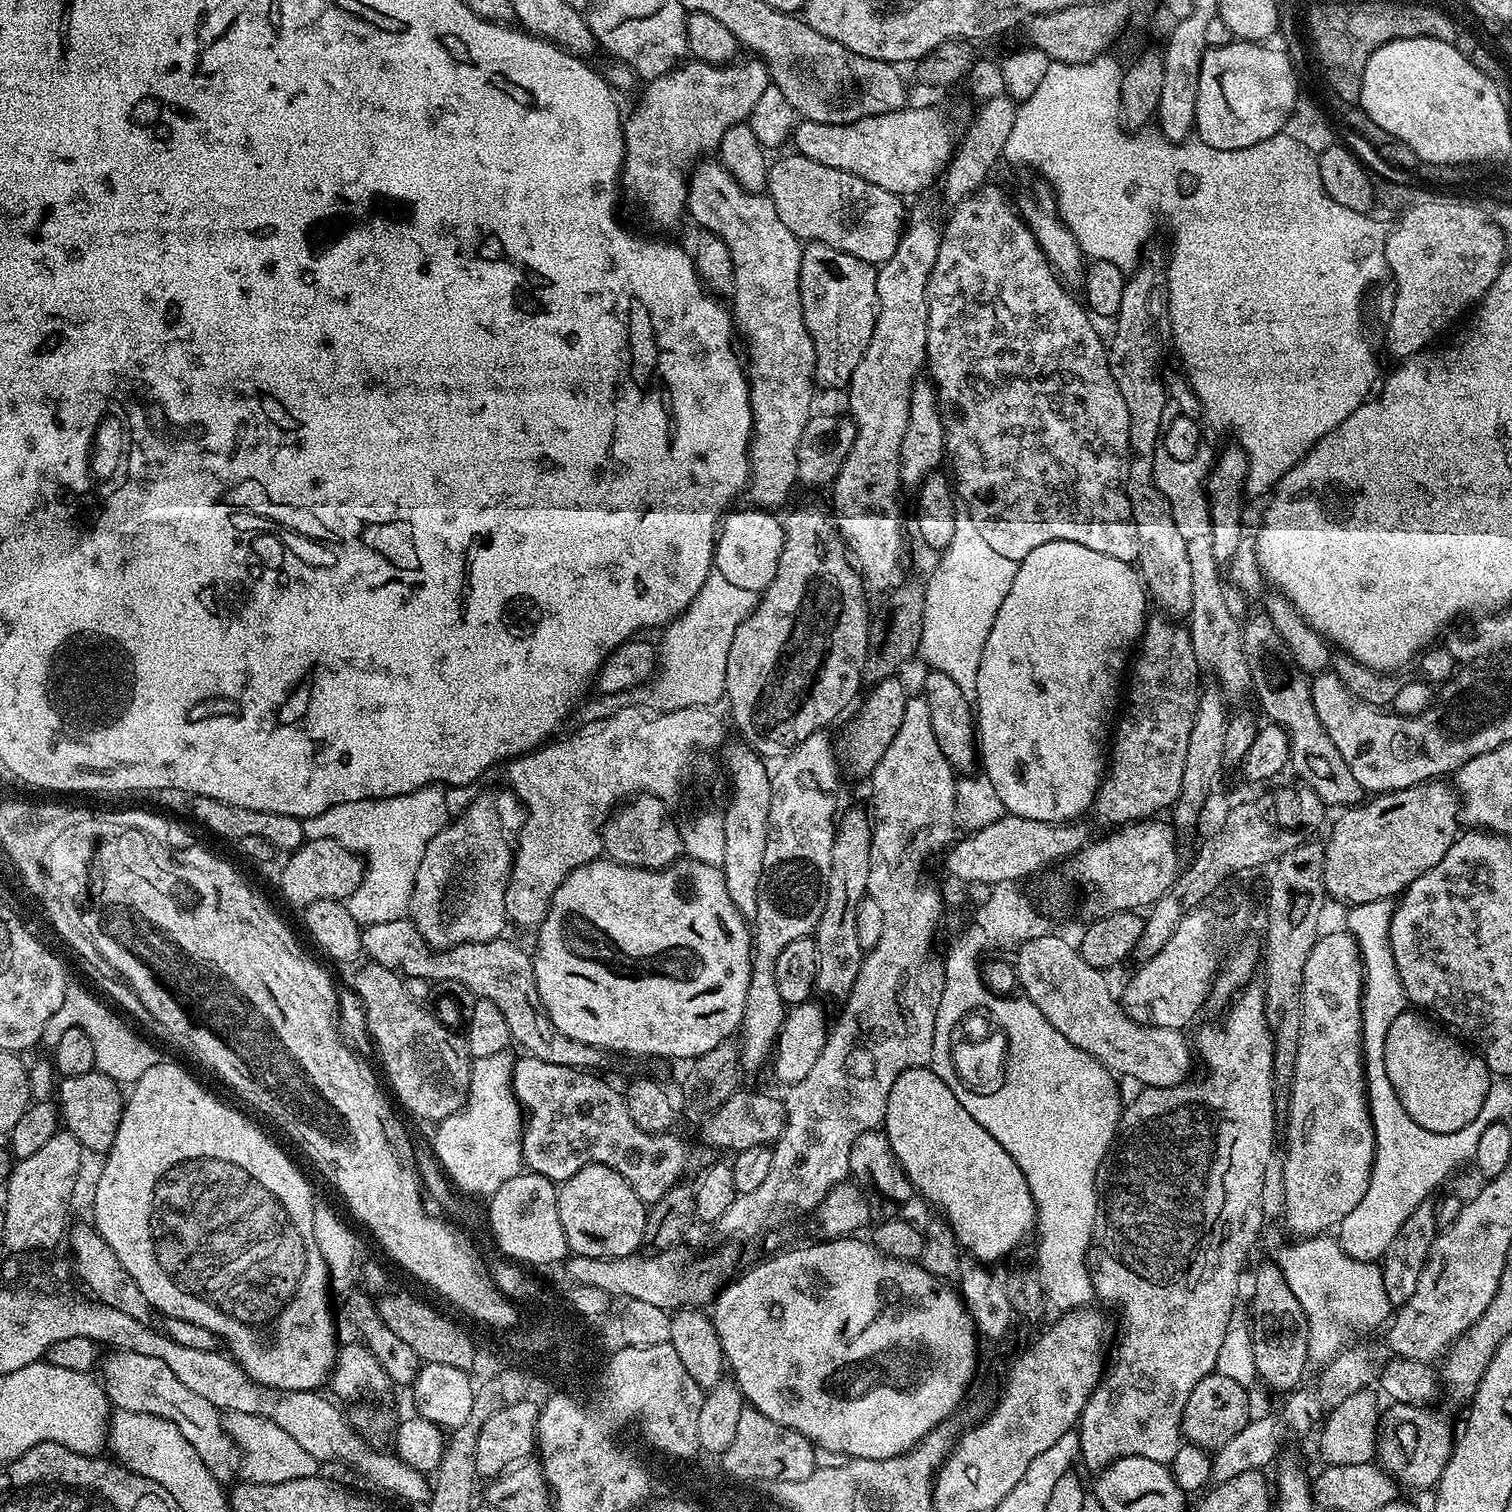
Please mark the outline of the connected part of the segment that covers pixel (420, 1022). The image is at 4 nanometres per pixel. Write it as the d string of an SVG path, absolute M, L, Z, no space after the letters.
M371 962L361 963L356 970L352 976L352 988L364 1007L368 1032L376 1043L376 1052L384 1063L384 1072L396 1091L398 1104L400 1099L399 1107L431 1122L442 1121L460 1111L462 1089L470 1067L461 1041L459 1044L448 1033L447 1026L424 1009L423 1003L406 994L404 980L397 973Z

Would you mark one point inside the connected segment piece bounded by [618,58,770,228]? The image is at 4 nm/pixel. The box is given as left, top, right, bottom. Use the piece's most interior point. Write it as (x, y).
(684, 112)

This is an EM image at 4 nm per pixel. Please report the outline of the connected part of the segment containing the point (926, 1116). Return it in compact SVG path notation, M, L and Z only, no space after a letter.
M931 1067L911 1068L902 1074L890 1086L890 1098L886 1102L886 1114L882 1131L888 1137L890 1150L900 1163L900 1169L910 1178L917 1192L936 1208L946 1221L952 1233L956 1235L957 1245L973 1261L984 1266L992 1266L995 1260L1008 1256L1024 1240L1028 1231L1033 1231L1036 1222L1036 1203L1030 1194L1030 1186L1018 1170L1018 1162L998 1146L994 1134L982 1130L974 1118L970 1118L970 1110L954 1098L954 1090L938 1078Z

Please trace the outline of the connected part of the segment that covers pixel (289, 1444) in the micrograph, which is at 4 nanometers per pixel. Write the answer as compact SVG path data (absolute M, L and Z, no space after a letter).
M229 1412L224 1416L224 1430L240 1451L239 1475L253 1484L277 1484L290 1482L294 1478L310 1478L317 1475L318 1462L282 1426L262 1418L258 1414L238 1414Z

